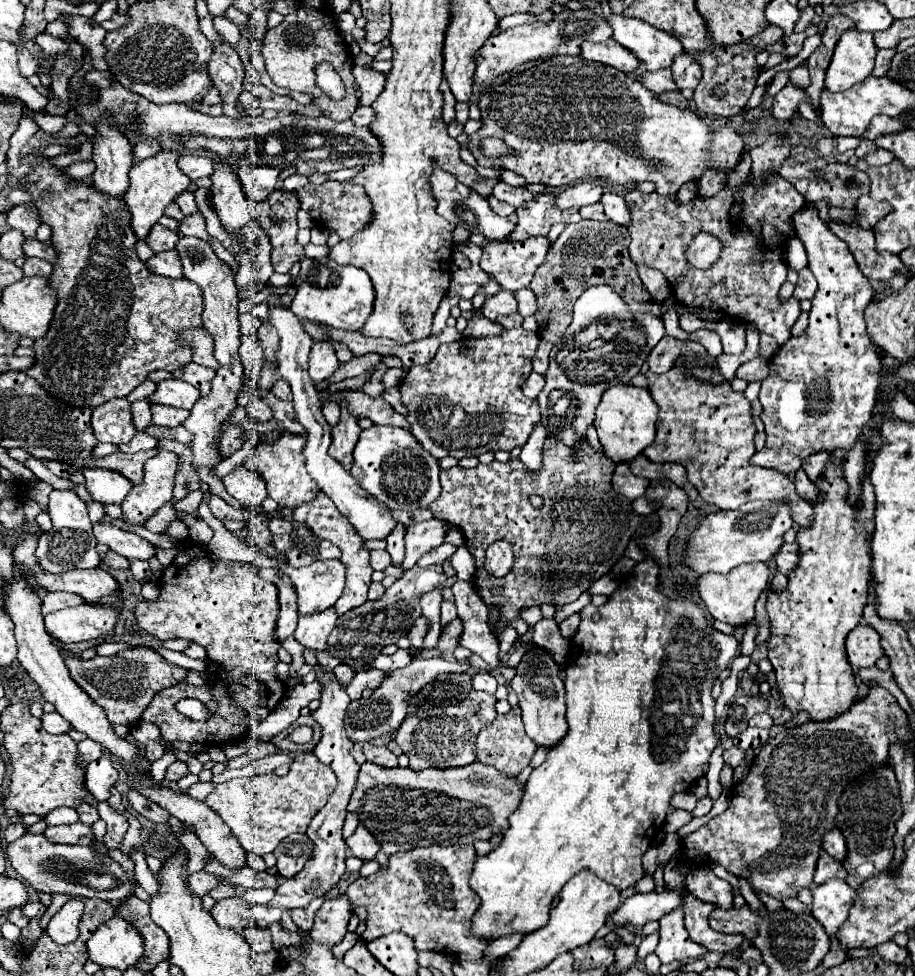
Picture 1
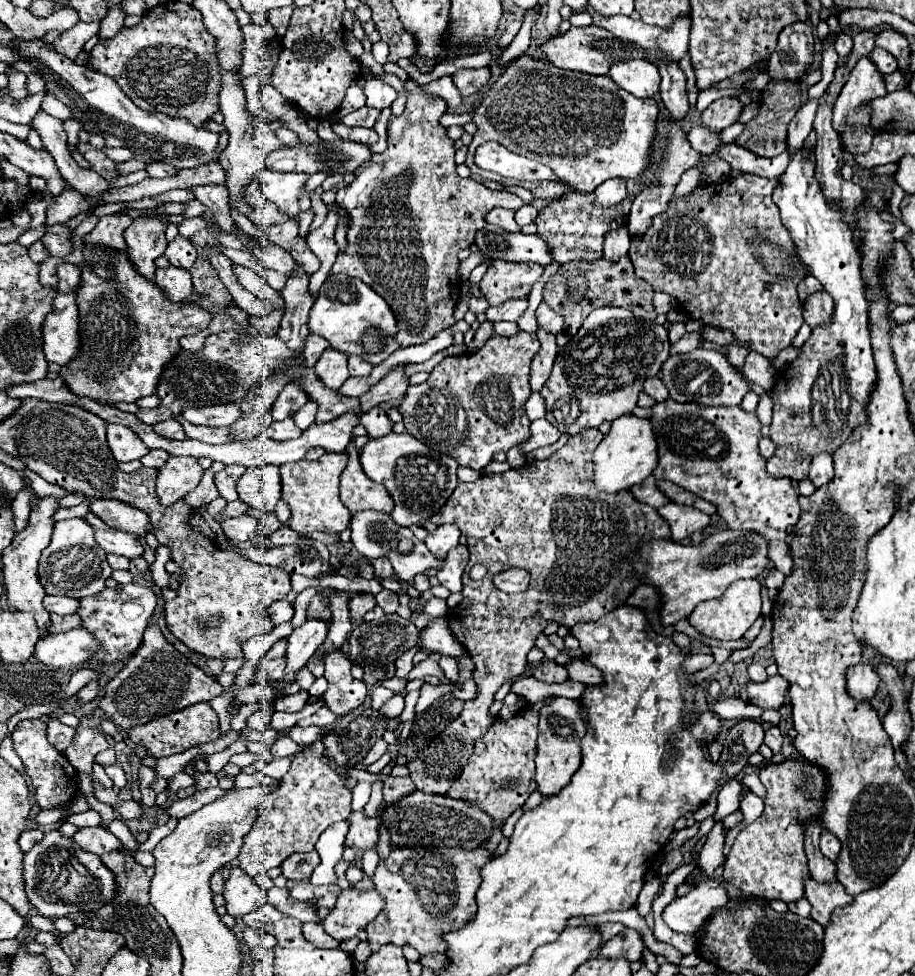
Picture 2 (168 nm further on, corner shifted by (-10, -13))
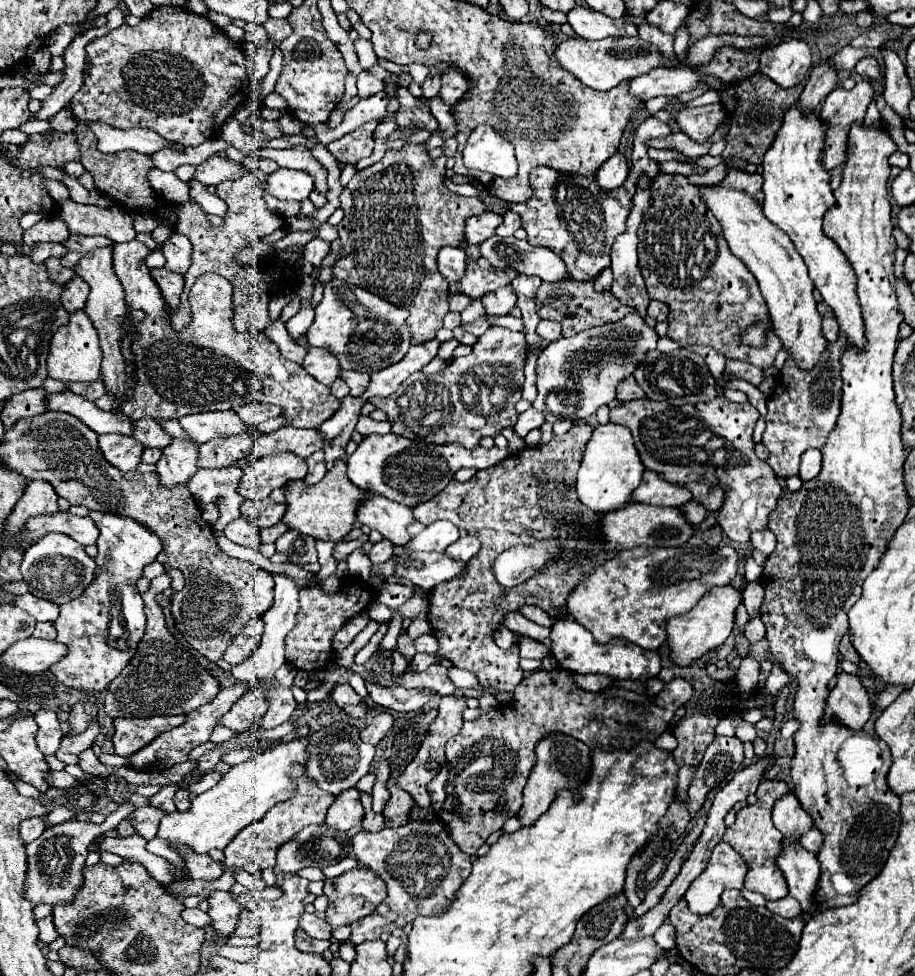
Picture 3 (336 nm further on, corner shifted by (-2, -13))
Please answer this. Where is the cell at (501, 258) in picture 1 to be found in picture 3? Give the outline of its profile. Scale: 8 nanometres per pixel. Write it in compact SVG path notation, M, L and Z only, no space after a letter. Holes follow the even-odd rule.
M484 257L478 261L466 261L466 271L460 279L460 293L468 297L482 297L490 291L510 285L518 273L514 269L494 269Z

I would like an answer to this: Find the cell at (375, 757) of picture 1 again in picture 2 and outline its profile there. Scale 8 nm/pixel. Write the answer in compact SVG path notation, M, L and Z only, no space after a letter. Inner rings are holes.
M388 777L384 781L384 801L398 801L398 797L414 791L414 783L410 777Z

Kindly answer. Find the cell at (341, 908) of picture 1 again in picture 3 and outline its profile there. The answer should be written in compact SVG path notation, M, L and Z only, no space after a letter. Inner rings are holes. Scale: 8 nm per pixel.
M358 867L358 869L342 873L336 879L326 879L324 895L328 897L326 921L330 927L340 927L340 925L350 925L350 923L370 915L386 899L386 883L382 883L382 879L372 869Z

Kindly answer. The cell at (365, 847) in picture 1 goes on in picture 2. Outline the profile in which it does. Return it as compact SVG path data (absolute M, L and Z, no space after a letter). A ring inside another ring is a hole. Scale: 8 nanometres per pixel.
M362 811L350 813L348 821L350 821L350 831L346 835L346 845L352 847L352 849L356 847L362 853L364 851L378 851L378 837L380 837L378 827L380 827L380 821L364 817Z

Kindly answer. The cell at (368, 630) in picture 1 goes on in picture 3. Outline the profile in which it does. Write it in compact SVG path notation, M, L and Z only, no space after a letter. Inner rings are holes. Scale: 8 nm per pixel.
M466 535L466 537L460 537L454 545L450 545L450 549L446 549L446 553L458 561L470 561L476 553L480 551L480 541L472 535Z

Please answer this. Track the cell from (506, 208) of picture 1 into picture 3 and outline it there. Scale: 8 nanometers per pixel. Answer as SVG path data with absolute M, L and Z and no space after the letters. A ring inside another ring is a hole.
M486 211L482 215L476 215L476 217L470 217L466 219L466 241L468 243L484 243L488 237L494 235L494 229L502 225L502 215L498 213L492 213L492 211Z

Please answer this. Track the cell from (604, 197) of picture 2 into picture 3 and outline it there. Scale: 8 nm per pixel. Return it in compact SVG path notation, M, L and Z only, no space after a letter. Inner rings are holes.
M618 151L614 153L596 173L598 183L602 189L616 189L620 187L628 177L628 159Z

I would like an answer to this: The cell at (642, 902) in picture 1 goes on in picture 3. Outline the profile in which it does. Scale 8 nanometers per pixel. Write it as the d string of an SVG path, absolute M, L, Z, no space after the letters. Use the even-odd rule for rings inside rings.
M724 841L712 849L712 857L706 869L692 881L684 899L688 901L690 911L698 915L708 915L716 909L720 893L724 889L742 889L744 877L748 873L746 861Z

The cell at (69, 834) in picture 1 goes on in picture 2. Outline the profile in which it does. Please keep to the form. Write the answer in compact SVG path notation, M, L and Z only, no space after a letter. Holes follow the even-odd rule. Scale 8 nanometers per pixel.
M102 827L78 829L74 833L72 841L76 845L80 845L82 851L88 851L88 853L94 853L94 855L104 855L104 853L110 853L110 851L122 847L122 843L108 829L102 829Z

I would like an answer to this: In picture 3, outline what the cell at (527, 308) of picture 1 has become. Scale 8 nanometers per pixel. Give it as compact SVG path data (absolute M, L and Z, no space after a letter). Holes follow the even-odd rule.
M540 321L538 327L536 327L536 333L538 333L542 339L550 341L550 343L562 337L562 329L560 329L560 325L554 323L554 321Z

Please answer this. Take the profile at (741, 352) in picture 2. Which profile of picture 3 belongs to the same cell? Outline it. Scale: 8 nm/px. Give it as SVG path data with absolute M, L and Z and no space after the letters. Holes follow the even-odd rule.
M728 361L726 363L726 371L738 375L738 379L746 379L748 383L752 385L760 385L762 379L764 379L764 371L754 367L754 365L748 365L748 363L742 363L742 361Z

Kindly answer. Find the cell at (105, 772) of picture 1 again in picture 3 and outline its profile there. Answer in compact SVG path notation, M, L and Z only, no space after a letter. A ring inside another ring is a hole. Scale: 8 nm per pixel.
M84 749L78 757L78 765L82 767L84 773L90 773L90 775L112 775L116 773L118 767L106 767L98 761L98 757L94 755L92 749Z

